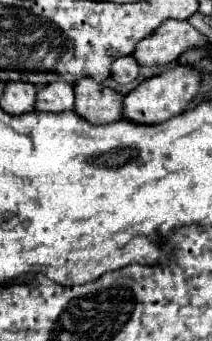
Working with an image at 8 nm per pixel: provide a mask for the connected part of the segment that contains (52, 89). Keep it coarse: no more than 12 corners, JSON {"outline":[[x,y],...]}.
{"outline":[[45,84],[37,92],[35,110],[73,110],[73,86]]}

